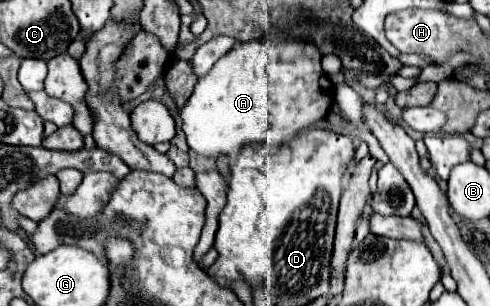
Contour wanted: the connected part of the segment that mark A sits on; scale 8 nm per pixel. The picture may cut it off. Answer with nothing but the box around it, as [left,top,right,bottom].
[180,31,334,159]

